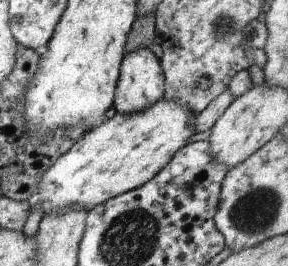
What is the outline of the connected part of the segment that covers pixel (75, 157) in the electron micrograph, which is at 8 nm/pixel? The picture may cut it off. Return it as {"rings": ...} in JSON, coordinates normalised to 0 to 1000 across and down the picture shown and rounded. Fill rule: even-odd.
{"rings":[[[552,372],[517,406],[476,421],[403,425],[392,444],[365,447],[347,470],[309,489],[274,523],[184,624],[156,647],[132,695],[132,722],[108,752],[149,782],[160,808],[170,793],[205,786],[295,786],[313,793],[382,744],[469,714],[510,692],[611,579],[649,545],[649,526],[681,500],[681,436],[660,406],[604,376]]]}

